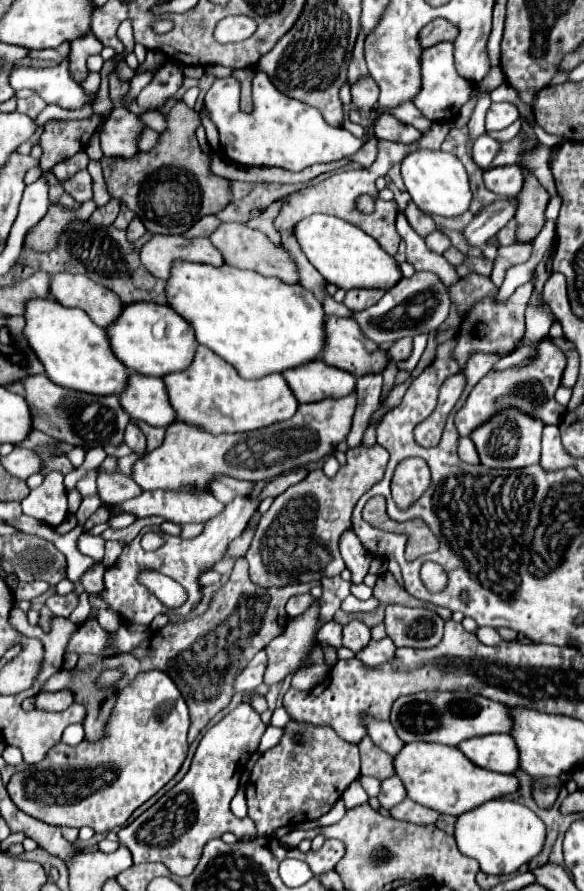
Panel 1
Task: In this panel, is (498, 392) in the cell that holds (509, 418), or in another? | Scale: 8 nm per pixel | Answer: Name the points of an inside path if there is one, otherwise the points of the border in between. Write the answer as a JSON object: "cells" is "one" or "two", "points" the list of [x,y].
{"cells":"two","points":[[488,418],[492,417],[493,414],[499,413],[501,410],[507,409],[509,406],[516,406],[518,409],[523,409],[524,413],[528,413]]}

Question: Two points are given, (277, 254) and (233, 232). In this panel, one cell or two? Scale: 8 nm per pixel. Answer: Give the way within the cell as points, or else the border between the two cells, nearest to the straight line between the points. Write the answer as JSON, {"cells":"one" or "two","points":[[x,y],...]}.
{"cells":"one","points":[[248,255]]}

